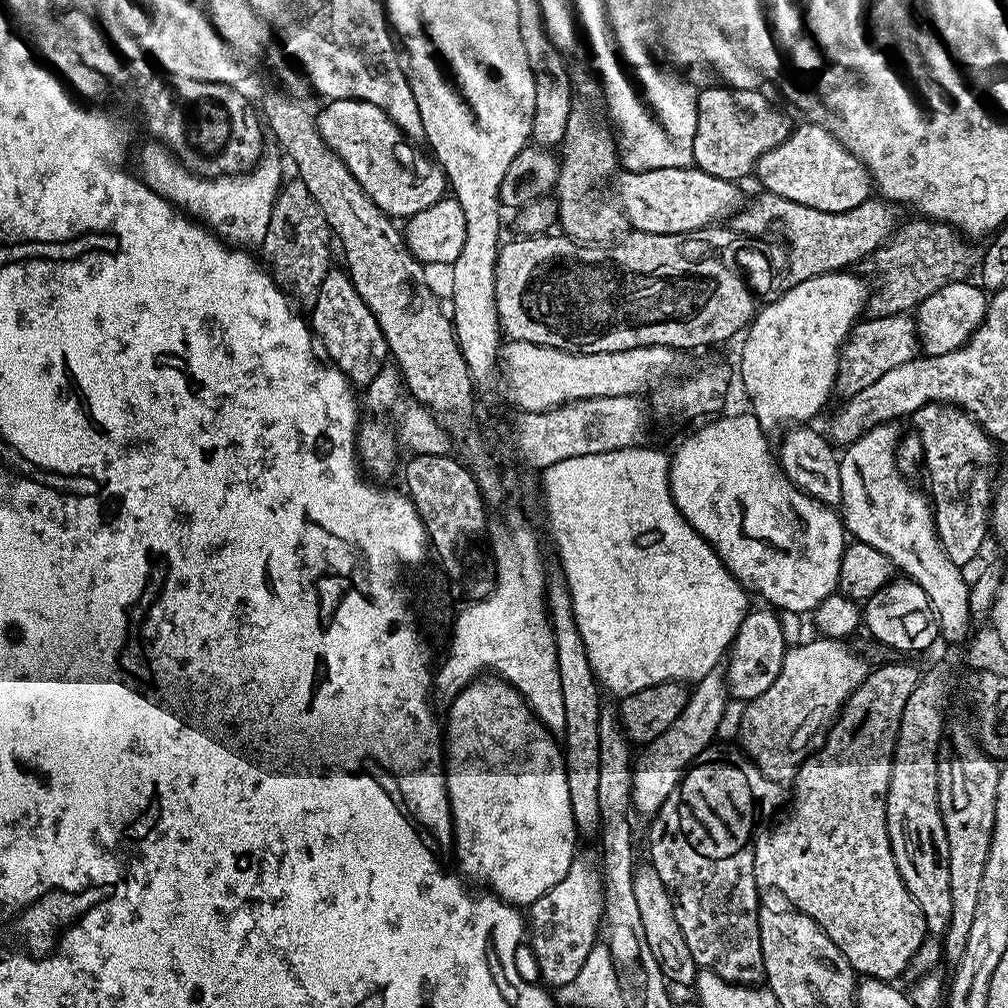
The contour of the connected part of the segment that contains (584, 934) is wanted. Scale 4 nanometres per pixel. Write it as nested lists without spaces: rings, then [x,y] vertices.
[[[581,853],[570,864],[565,878],[558,882],[557,886],[552,886],[546,894],[536,899],[526,910],[526,922],[528,925],[528,943],[532,946],[532,952],[540,972],[539,979],[551,989],[558,988],[568,984],[576,978],[582,965],[586,961],[591,948],[597,943],[598,928],[602,926],[604,915],[604,882],[603,875],[599,865],[593,861],[590,854]]]

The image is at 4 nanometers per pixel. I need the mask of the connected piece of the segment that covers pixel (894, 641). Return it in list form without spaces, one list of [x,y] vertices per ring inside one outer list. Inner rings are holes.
[[[896,578],[887,585],[886,590],[876,593],[863,605],[862,620],[868,624],[868,632],[873,641],[884,645],[885,649],[896,652],[924,652],[936,636],[941,635],[940,626],[936,623],[936,613],[928,600],[926,590],[907,578]]]

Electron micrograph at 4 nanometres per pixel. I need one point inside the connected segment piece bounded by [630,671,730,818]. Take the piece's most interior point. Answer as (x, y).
(656, 773)

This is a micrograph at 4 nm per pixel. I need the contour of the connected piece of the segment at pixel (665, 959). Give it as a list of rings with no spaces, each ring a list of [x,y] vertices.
[[[650,862],[637,865],[632,881],[634,882],[634,898],[638,903],[638,914],[641,915],[642,926],[645,927],[646,942],[649,943],[654,958],[658,959],[665,979],[673,985],[688,985],[688,987],[693,985],[698,969],[693,955],[690,954],[690,948],[686,944],[686,938],[682,935],[682,928],[674,914],[674,902],[665,888],[665,883],[662,882],[662,878]]]

